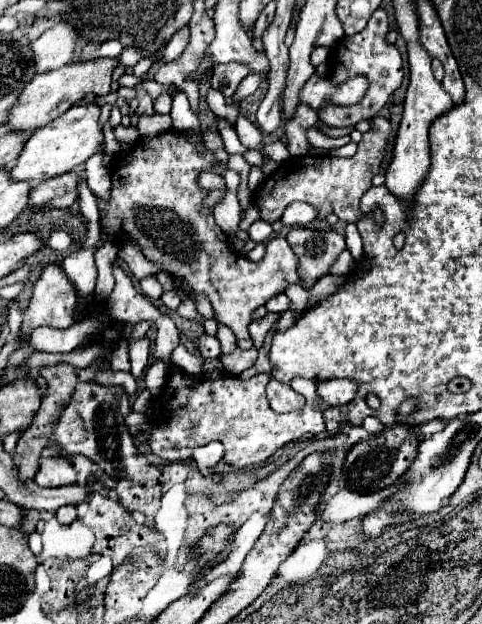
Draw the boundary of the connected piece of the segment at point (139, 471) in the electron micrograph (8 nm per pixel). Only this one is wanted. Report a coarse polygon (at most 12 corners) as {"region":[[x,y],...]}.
{"region":[[81,383],[53,431],[113,479],[159,475],[123,415],[123,387]]}

